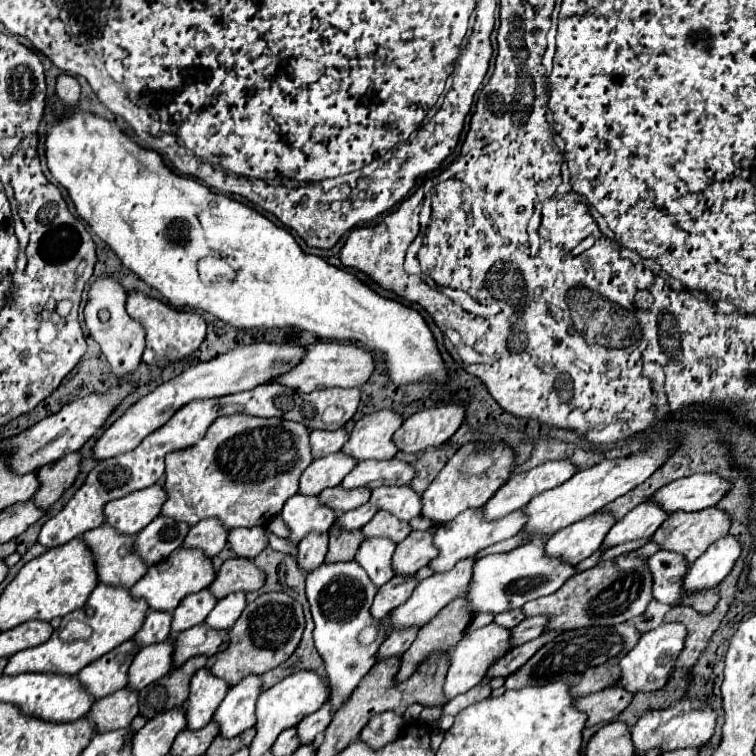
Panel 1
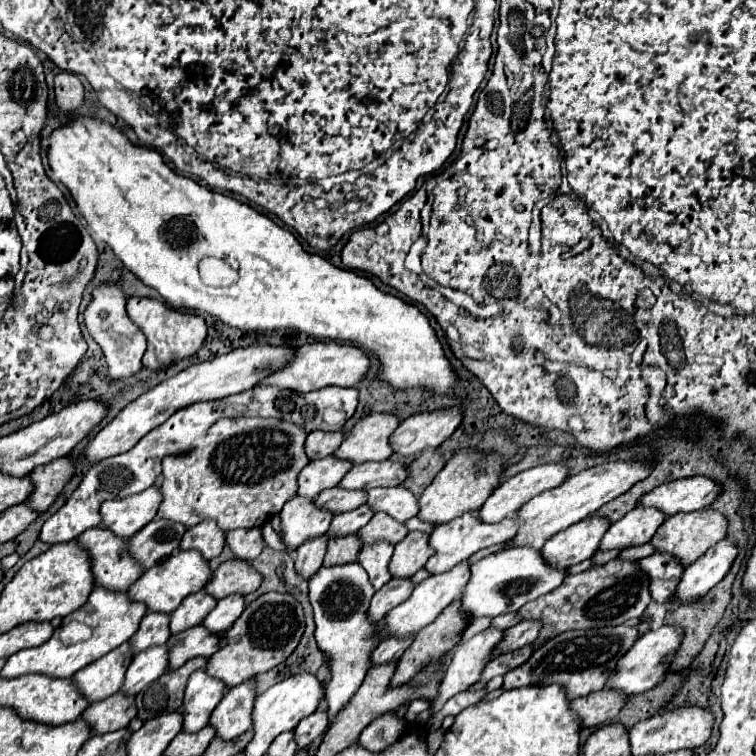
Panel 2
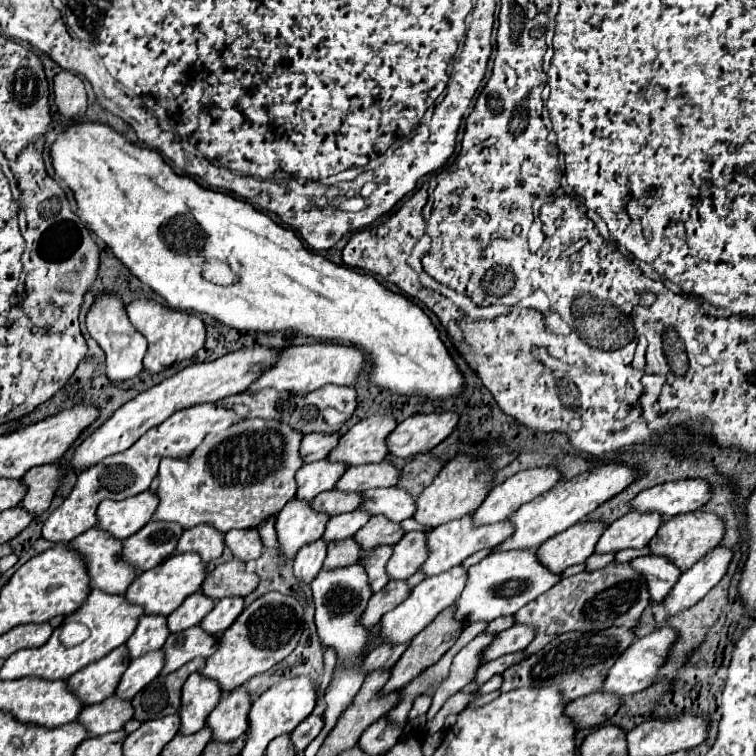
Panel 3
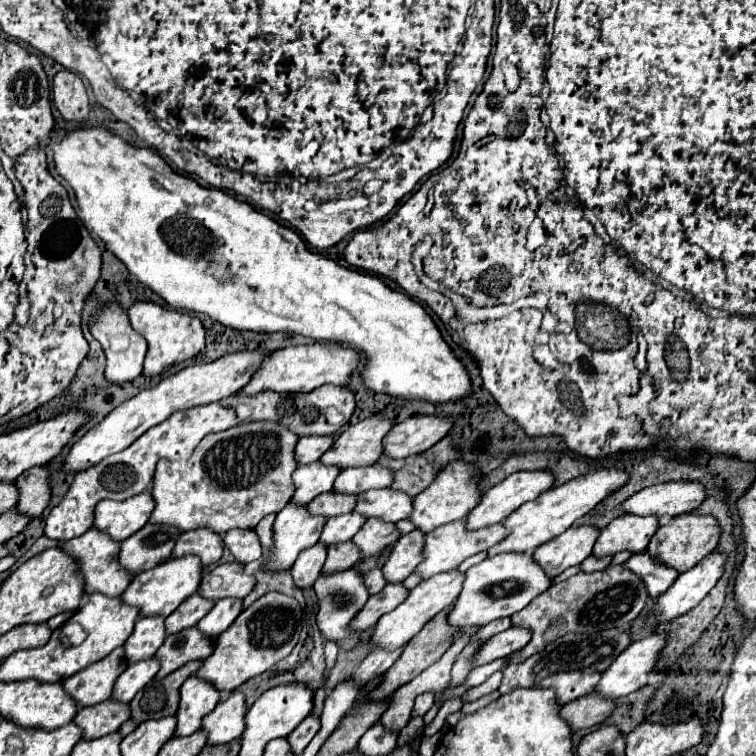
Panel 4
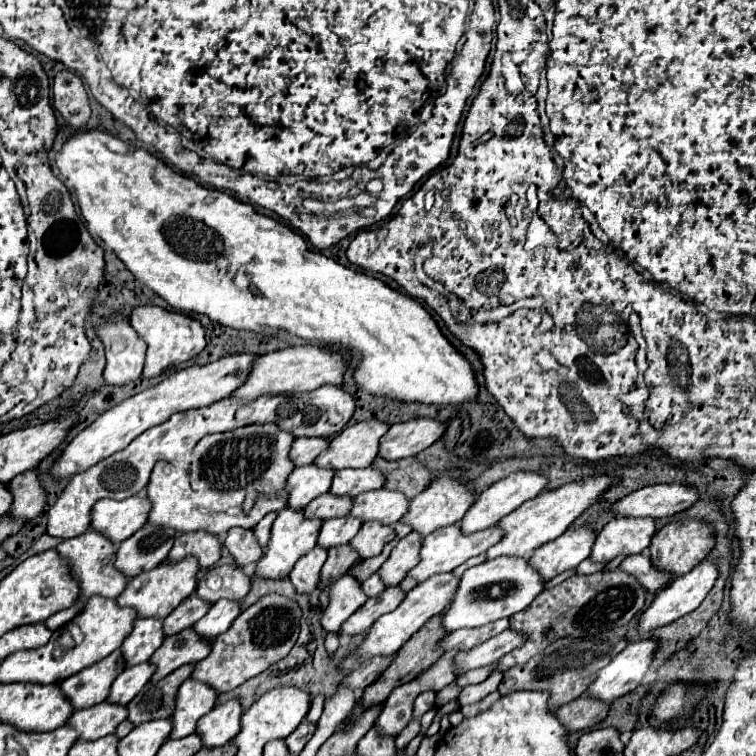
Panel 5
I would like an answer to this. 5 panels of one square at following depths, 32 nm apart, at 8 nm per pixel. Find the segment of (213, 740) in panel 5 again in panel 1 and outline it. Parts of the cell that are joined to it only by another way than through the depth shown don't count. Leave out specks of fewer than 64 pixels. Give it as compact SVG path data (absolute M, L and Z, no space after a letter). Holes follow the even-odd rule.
M256 674L242 678L242 682L230 688L214 714L214 722L220 724L220 736L234 738L256 724L256 700L260 692L262 680Z

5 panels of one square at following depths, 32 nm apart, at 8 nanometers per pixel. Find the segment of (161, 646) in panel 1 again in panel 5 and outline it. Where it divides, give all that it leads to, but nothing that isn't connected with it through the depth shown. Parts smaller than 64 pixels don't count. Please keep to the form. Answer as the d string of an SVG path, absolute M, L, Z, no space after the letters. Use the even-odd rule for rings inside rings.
M142 662L138 666L126 668L112 684L112 692L108 696L108 702L114 704L128 704L152 678L156 666L152 662Z

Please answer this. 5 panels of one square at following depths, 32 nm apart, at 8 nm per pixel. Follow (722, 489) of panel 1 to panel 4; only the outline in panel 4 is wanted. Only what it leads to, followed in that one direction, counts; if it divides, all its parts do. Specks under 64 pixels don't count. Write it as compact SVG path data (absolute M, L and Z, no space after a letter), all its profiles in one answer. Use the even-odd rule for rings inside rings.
M666 482L640 490L624 502L630 514L656 514L678 516L696 510L706 500L704 486L700 482Z

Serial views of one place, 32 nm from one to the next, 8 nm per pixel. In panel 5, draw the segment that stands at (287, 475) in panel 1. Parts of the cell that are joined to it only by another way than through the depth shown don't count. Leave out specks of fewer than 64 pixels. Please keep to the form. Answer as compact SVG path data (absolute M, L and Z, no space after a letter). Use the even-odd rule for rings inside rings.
M272 422L250 424L220 434L204 436L184 464L158 462L148 484L152 510L148 522L168 526L178 532L206 530L226 534L230 528L254 528L268 512L278 512L286 506L286 480L296 468L290 462L290 446L294 436ZM248 488L258 492L250 512L242 510Z

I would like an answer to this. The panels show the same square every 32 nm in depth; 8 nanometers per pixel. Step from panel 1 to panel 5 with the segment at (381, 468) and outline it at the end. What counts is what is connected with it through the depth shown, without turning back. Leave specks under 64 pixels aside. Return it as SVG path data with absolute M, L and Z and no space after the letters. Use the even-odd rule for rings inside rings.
M348 468L338 470L332 482L330 492L336 496L358 496L368 490L384 488L386 484L386 472L374 470L374 468Z

